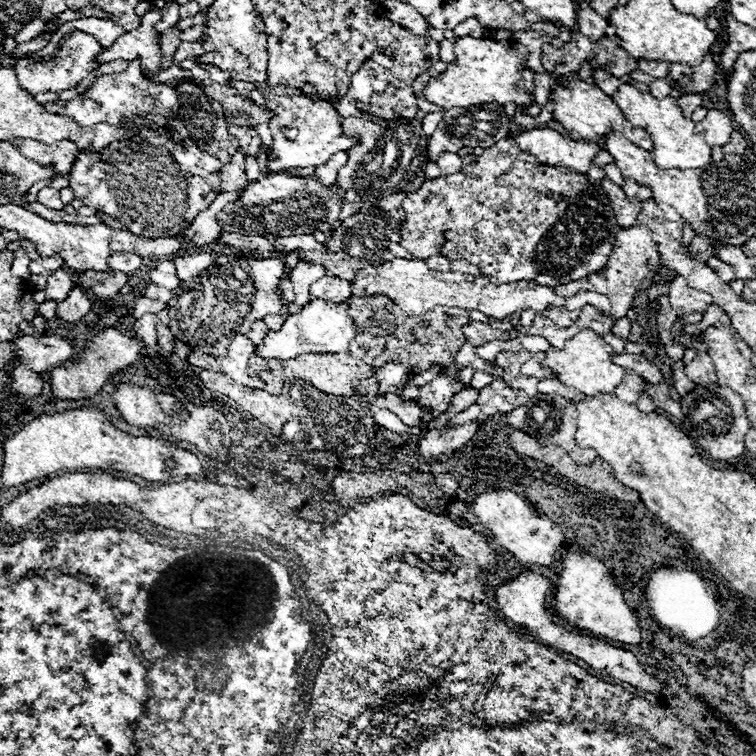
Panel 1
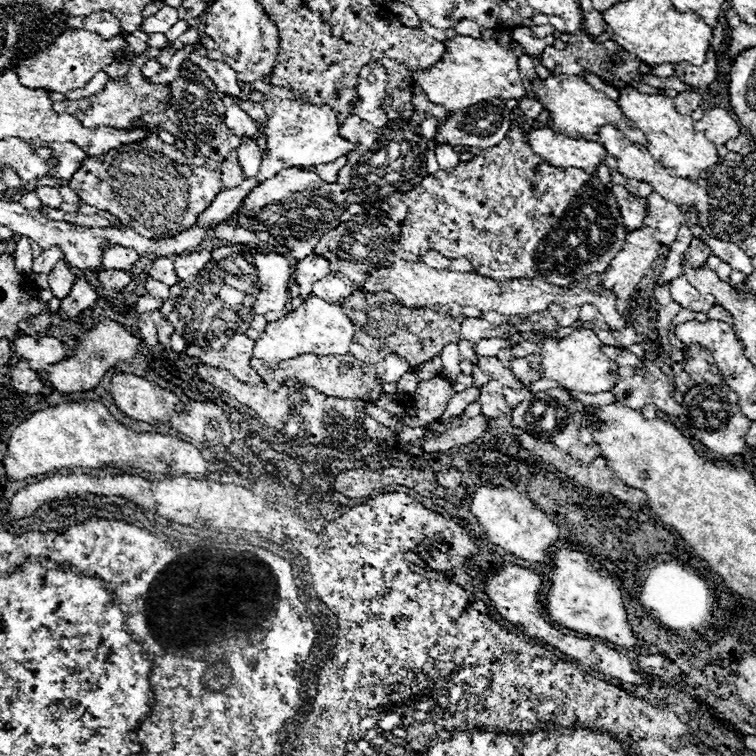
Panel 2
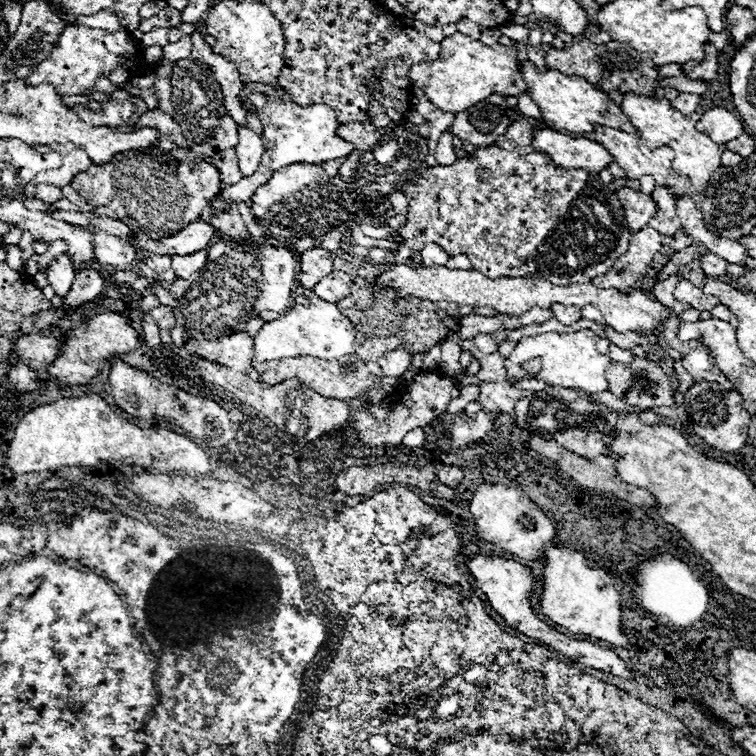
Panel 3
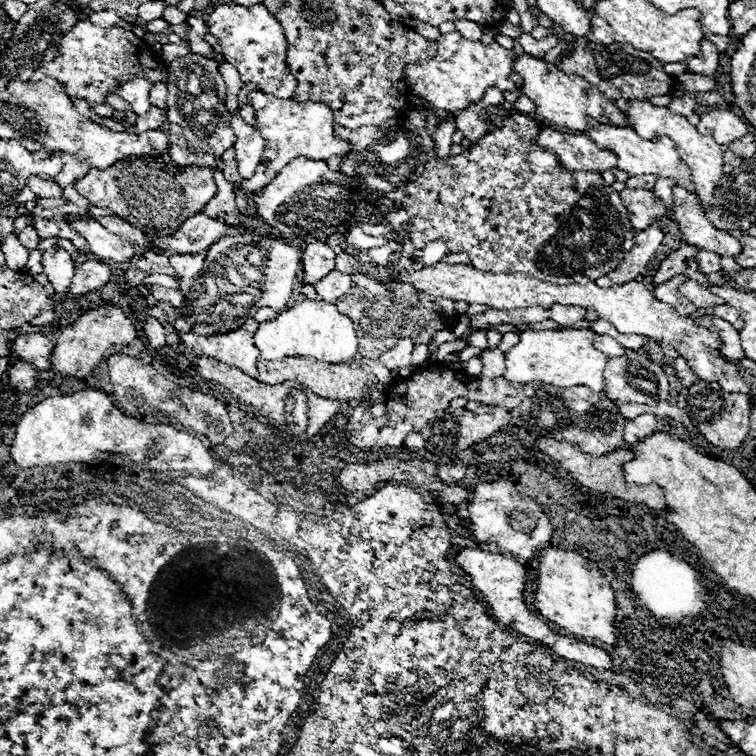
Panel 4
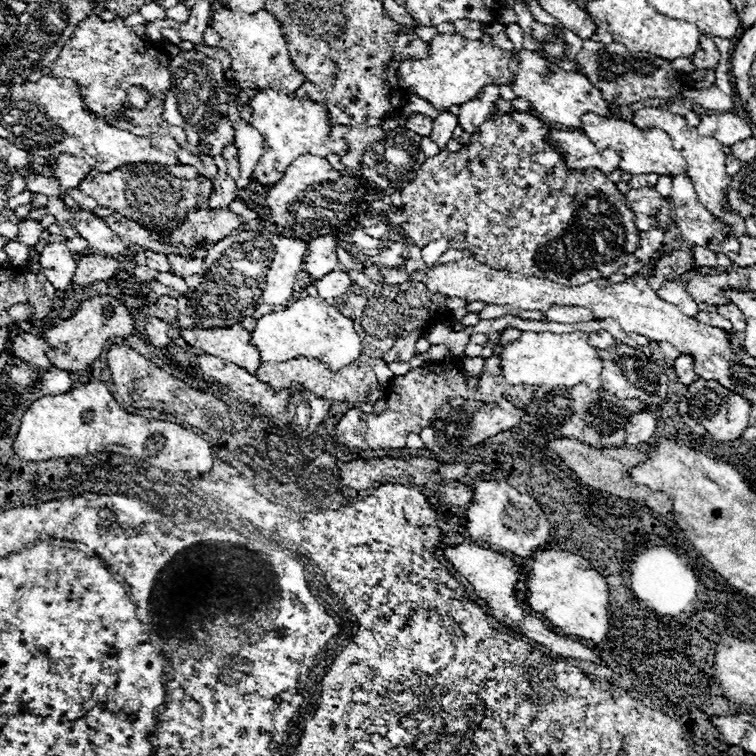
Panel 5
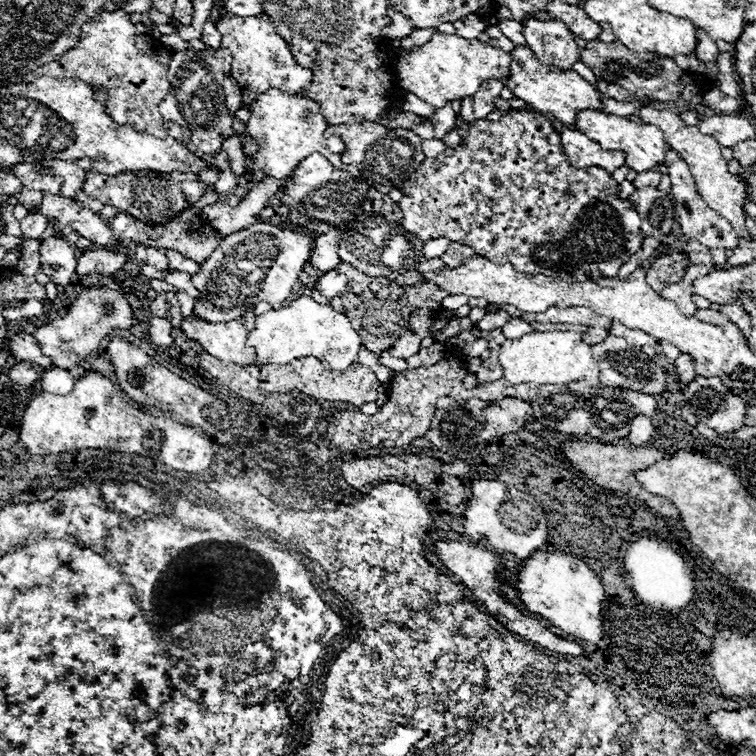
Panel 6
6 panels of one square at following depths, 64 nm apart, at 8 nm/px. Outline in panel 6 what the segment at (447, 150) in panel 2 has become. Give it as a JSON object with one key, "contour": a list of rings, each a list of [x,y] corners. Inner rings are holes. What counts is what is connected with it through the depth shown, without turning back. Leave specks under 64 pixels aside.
{"contour":[[[446,104],[446,106],[434,110],[434,114],[430,116],[430,122],[434,124],[436,138],[442,138],[446,132],[450,132],[456,126],[456,114],[454,114],[452,106]]]}

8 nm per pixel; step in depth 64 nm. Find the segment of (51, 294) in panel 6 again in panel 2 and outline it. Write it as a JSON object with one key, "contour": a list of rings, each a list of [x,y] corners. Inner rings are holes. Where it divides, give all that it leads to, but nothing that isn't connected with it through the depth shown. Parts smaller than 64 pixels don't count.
{"contour":[[[62,258],[56,262],[56,266],[50,270],[48,274],[48,282],[50,282],[50,290],[56,298],[66,298],[68,296],[68,290],[72,290],[72,282],[74,282],[74,274],[68,266],[68,262]]]}

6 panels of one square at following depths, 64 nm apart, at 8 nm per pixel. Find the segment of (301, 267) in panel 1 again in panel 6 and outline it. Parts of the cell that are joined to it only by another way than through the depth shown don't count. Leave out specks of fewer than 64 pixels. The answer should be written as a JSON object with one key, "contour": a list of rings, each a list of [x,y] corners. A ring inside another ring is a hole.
{"contour":[[[332,228],[330,232],[318,236],[314,240],[314,250],[312,250],[312,258],[310,264],[318,270],[318,272],[328,272],[334,270],[340,264],[340,256],[338,256],[338,248],[340,248],[340,240],[344,238],[344,230],[340,228]]]}

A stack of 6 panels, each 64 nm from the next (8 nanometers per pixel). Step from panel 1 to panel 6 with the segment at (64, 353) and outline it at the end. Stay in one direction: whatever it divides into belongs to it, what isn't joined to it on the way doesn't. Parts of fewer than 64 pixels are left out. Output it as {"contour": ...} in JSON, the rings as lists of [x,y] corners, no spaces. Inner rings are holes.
{"contour":[[[18,332],[18,334],[10,336],[6,340],[6,348],[16,362],[32,362],[32,364],[40,364],[44,368],[52,366],[50,358],[40,352],[40,344],[36,344],[34,338],[26,332]]]}

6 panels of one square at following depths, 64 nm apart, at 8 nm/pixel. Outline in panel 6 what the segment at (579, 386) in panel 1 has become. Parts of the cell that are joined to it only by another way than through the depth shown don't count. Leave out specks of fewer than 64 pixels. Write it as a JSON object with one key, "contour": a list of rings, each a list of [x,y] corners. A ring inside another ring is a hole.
{"contour":[[[530,332],[518,340],[506,340],[500,346],[498,362],[504,370],[504,378],[512,384],[566,384],[586,378],[596,388],[598,366],[590,354],[590,346],[582,342],[580,332]]]}

